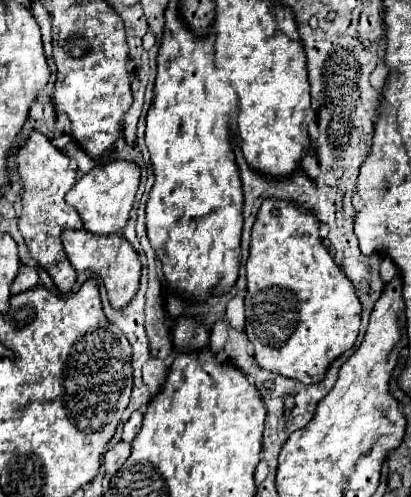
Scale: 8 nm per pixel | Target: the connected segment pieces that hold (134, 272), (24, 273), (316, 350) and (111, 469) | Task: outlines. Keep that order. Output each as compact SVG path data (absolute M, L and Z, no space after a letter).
M84 228L82 230L64 230L62 244L68 254L68 260L72 262L72 266L76 270L92 270L102 278L102 282L108 290L108 298L114 308L124 308L136 296L142 264L140 264L136 250L130 246L130 242L122 234L116 232L112 236L96 236Z
M20 266L18 274L16 274L16 280L12 284L12 294L18 294L18 292L24 292L28 288L34 288L38 284L38 270L32 268L32 266Z
M266 200L252 228L250 256L246 262L246 336L254 344L254 358L260 368L304 384L318 384L330 364L354 346L362 312L354 284L344 276L334 256L320 240L318 226L312 212L300 212L296 204L284 204L282 200Z
M118 442L114 448L110 448L106 454L104 454L104 468L106 468L106 476L114 476L120 466L126 462L126 458L130 456L130 444L124 444L124 442Z

